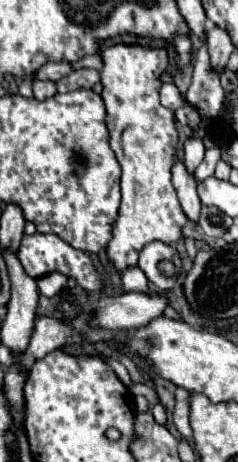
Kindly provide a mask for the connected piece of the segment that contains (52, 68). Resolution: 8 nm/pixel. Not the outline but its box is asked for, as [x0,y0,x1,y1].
[32,62,72,82]

